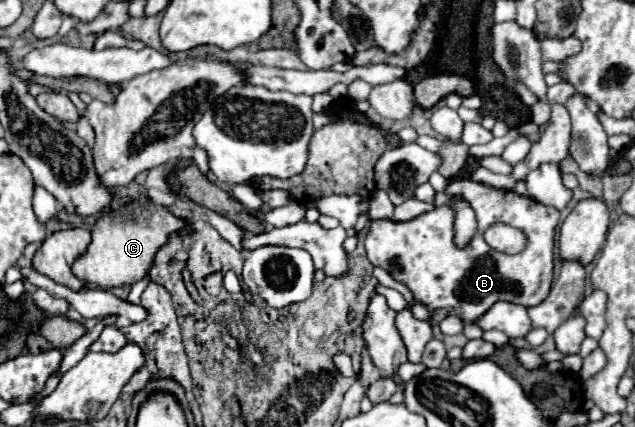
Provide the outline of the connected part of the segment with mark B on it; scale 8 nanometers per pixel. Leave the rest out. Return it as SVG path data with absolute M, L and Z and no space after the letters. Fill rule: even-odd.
M468 178L452 180L446 192L450 196L464 196L476 212L478 232L466 248L458 248L452 242L452 208L438 206L408 222L374 220L366 236L370 262L382 266L394 280L406 284L416 302L422 302L428 310L456 310L456 316L462 322L478 320L498 300L508 300L526 308L538 306L548 296L552 284L554 228L560 212L536 202L534 198L478 184ZM494 222L522 230L528 240L526 248L512 256L494 252L484 240L484 232Z

